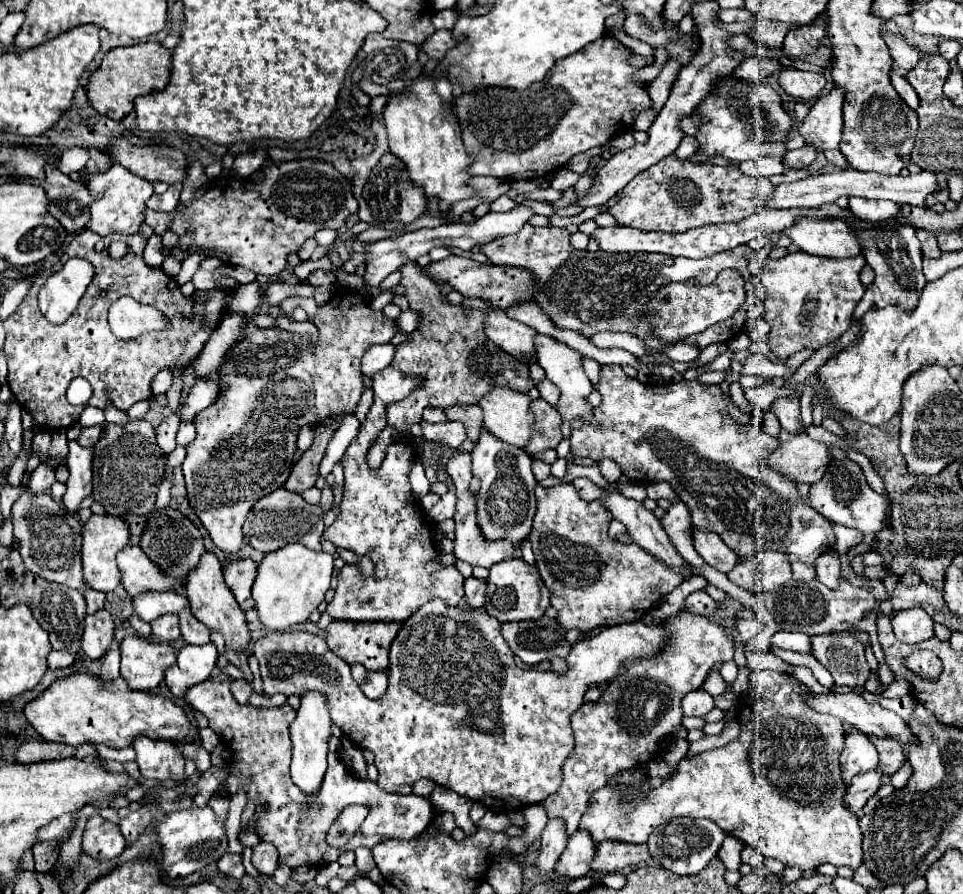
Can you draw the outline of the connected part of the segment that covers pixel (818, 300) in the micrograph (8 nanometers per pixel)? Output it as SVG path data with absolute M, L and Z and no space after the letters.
M795 251L783 259L767 259L759 277L769 293L765 299L765 321L771 325L771 353L777 359L787 359L801 349L837 341L849 329L853 309L865 293L859 281L863 267L865 257L861 255L855 259L827 259Z

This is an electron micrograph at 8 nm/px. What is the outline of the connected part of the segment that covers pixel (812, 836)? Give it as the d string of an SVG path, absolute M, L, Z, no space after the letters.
M753 671L751 673L751 681L749 681L749 691L745 695L743 701L737 703L737 719L739 719L739 725L741 725L741 733L735 741L727 743L725 747L719 747L719 749L711 749L711 751L703 751L695 757L685 757L679 765L677 765L677 773L673 773L669 779L665 779L665 783L653 791L649 791L645 797L643 795L637 795L637 793L631 793L631 801L623 801L621 799L621 787L623 785L617 785L617 787L601 787L599 791L595 791L589 799L589 807L585 811L585 815L581 817L581 823L579 827L589 831L593 835L593 839L597 843L601 841L625 841L625 843L647 843L649 835L665 821L673 819L673 817L703 817L703 819L711 819L715 821L727 835L733 835L735 839L739 839L741 843L745 845L751 845L755 847L763 857L771 857L771 859L777 859L781 863L785 863L787 867L799 867L799 869L817 869L819 865L823 863L831 863L835 867L841 867L841 865L847 865L851 869L857 869L861 863L863 863L863 849L861 849L861 841L863 841L863 833L861 833L861 827L859 827L859 817L849 811L849 807L845 807L845 791L847 791L847 783L841 779L841 763L839 763L839 755L841 755L841 747L843 747L843 741L845 741L845 729L843 729L843 721L837 719L837 717L831 717L831 715L821 715L817 711L813 711L803 699L811 695L811 689L807 685L803 685L801 681L797 681L793 675L789 675L789 679L785 677L785 673L777 673L777 671Z

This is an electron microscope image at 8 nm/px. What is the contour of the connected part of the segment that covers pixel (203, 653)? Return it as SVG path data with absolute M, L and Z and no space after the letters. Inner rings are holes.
M213 643L207 645L185 645L175 665L165 671L165 681L175 697L185 697L185 693L205 679L211 677L217 663L217 649Z

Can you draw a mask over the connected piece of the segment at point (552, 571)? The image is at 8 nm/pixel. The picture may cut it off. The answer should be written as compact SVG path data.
M561 483L553 487L535 487L537 513L533 517L531 543L535 553L535 565L547 589L551 591L551 605L559 611L557 621L563 629L591 631L595 627L613 627L619 623L637 621L647 615L667 593L671 593L685 579L681 573L669 569L653 555L645 553L635 543L621 543L607 535L613 515L603 507L601 501L583 501L571 483Z

